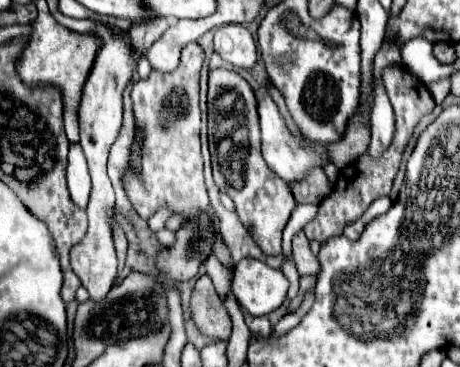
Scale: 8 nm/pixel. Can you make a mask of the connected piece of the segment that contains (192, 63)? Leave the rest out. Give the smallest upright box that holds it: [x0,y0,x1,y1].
[122,42,208,218]

